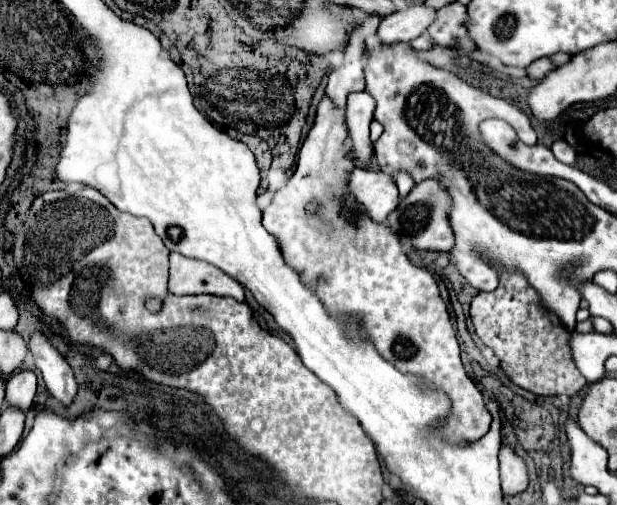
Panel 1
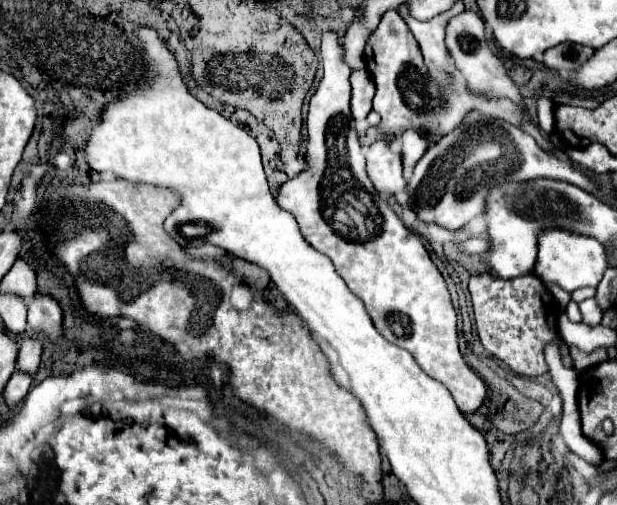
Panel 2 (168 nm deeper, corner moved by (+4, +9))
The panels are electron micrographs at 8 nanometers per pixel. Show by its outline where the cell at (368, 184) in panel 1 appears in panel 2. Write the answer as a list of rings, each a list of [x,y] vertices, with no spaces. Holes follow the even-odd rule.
[[[383,140],[371,144],[367,152],[367,176],[381,198],[393,198],[405,188],[401,154]]]

